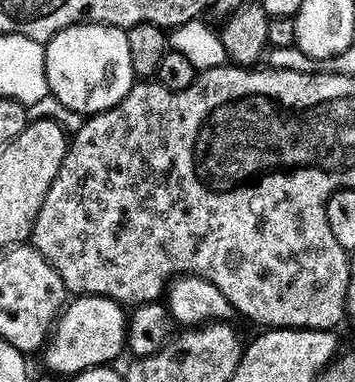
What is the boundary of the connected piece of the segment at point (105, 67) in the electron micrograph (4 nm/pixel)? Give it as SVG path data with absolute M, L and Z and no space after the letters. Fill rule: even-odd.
M71 25L68 29L55 34L47 42L44 54L46 55L46 79L48 92L53 98L57 97L72 113L95 115L105 113L114 108L130 91L137 88L138 78L131 63L130 39L123 29L115 29L109 25Z

